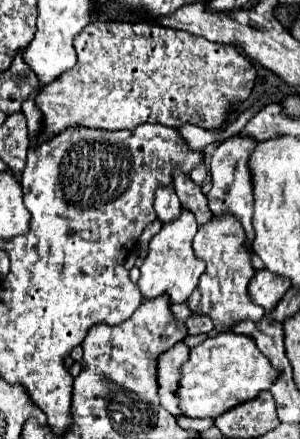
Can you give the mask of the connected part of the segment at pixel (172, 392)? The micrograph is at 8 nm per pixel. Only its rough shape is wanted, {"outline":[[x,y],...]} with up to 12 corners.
{"outline":[[178,342],[158,360],[158,396],[162,406],[178,410],[180,366],[188,346]]}

